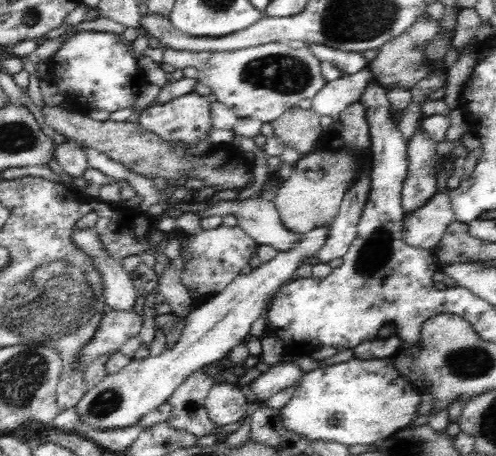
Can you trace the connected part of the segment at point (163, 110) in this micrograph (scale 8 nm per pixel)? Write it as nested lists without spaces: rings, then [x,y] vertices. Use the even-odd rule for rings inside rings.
[[[194,91],[168,102],[168,104],[146,108],[143,110],[138,124],[166,142],[180,141],[194,146],[200,140],[207,139],[208,131],[212,129],[211,106],[212,102],[208,100],[208,96],[200,96]]]

